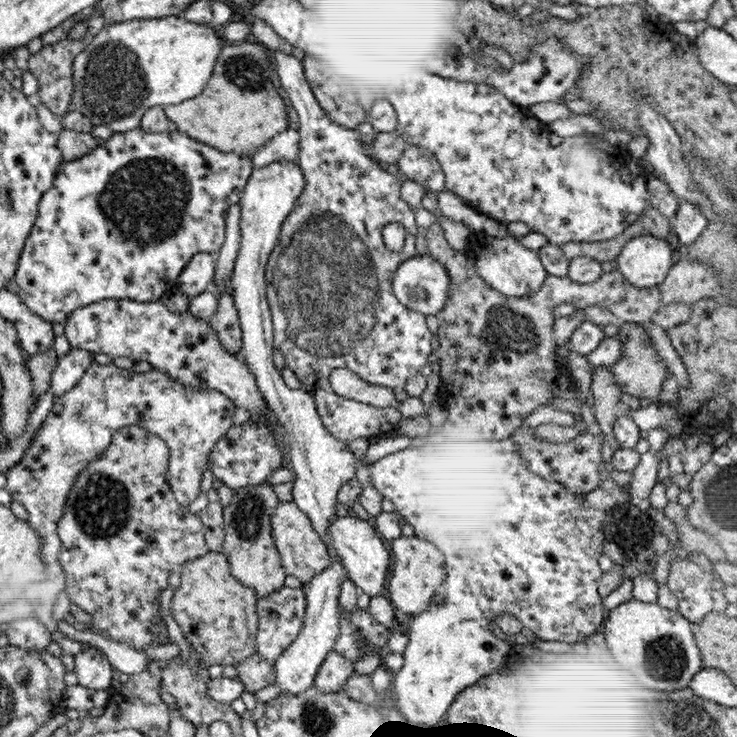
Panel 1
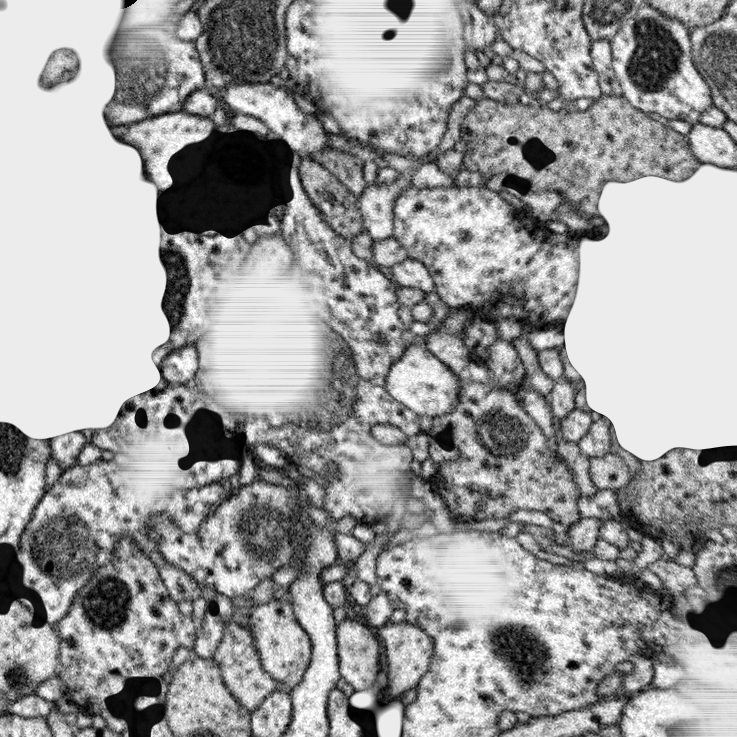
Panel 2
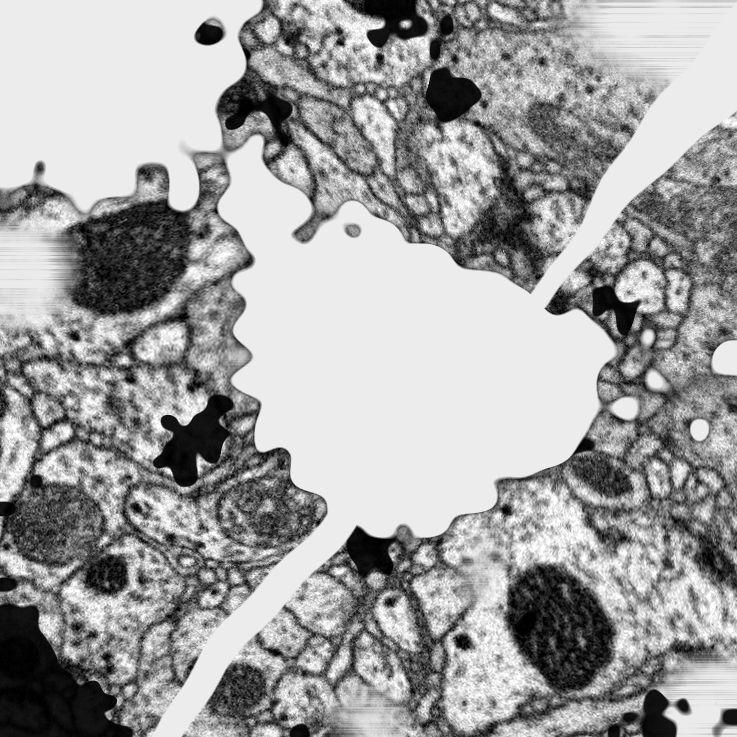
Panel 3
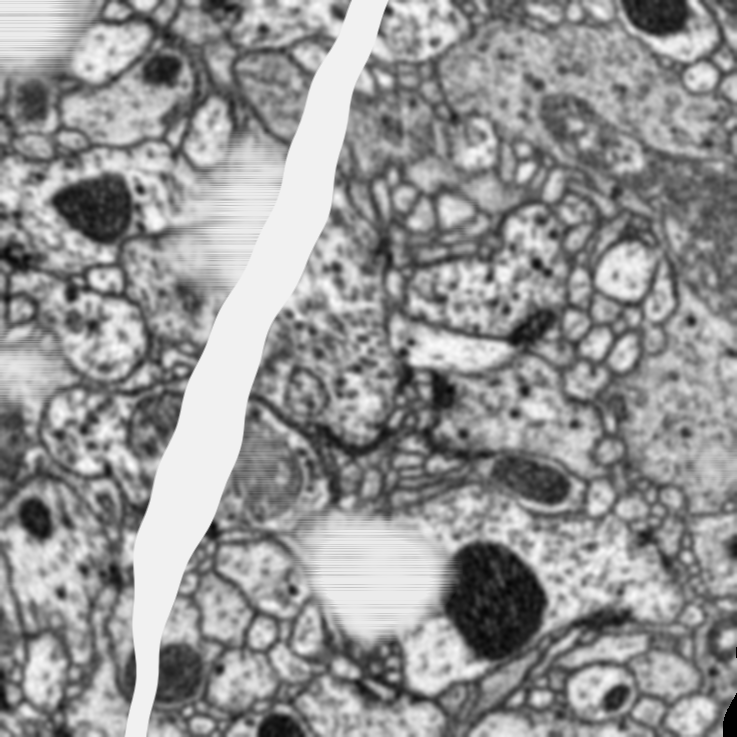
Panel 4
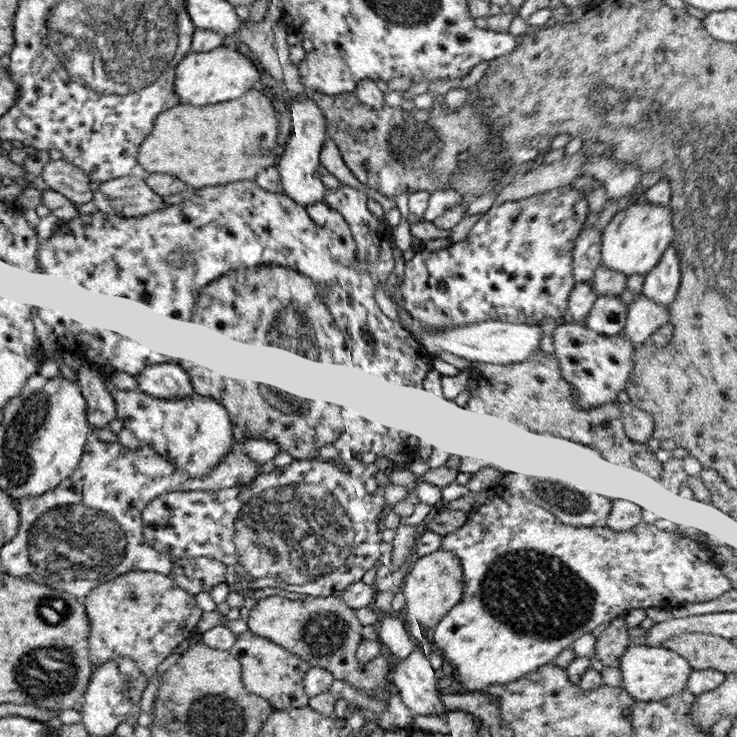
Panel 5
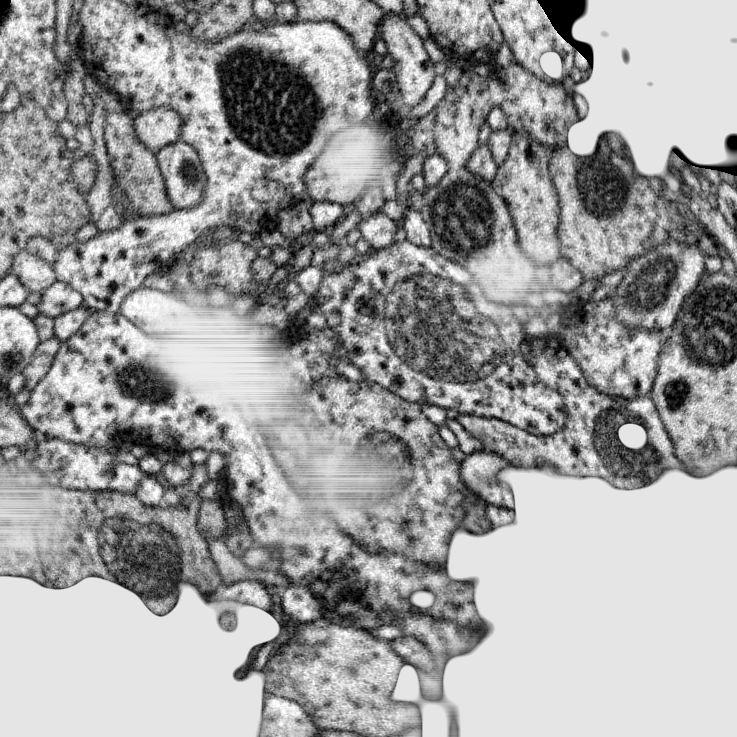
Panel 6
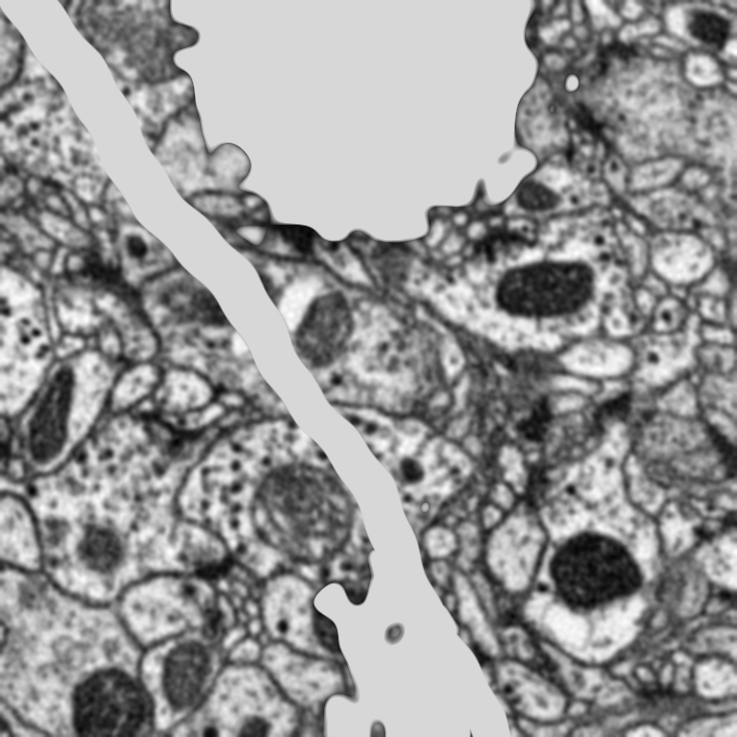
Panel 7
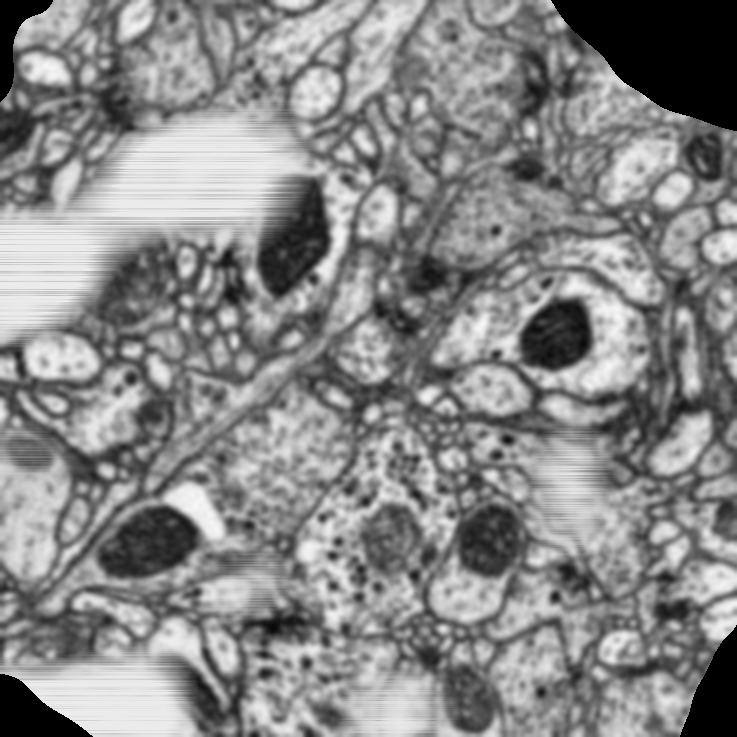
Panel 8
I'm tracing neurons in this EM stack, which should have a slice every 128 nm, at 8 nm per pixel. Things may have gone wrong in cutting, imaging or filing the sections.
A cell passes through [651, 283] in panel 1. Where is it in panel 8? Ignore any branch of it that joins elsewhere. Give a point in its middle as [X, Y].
[314, 96]

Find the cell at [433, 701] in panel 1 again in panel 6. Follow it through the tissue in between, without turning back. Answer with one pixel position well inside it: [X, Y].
[262, 104]

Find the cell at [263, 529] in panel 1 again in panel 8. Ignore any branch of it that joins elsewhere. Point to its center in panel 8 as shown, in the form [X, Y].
[532, 599]

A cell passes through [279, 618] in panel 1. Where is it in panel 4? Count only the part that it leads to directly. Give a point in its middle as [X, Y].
[261, 635]

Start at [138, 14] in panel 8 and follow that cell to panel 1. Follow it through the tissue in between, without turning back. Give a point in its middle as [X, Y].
[721, 56]

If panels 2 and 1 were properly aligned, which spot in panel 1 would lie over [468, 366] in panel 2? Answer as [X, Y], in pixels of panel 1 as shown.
[477, 261]

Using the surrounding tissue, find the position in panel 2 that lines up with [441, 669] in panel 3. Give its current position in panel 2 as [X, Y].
[416, 713]

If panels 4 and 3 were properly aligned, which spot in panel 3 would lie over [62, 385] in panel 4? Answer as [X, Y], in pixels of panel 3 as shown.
[131, 474]

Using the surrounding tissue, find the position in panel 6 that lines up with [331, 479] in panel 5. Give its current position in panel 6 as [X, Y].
[385, 360]

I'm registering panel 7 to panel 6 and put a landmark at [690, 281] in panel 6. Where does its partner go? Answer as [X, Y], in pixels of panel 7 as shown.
[146, 719]

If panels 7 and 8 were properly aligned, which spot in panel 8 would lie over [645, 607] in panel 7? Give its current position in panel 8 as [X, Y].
[620, 285]

